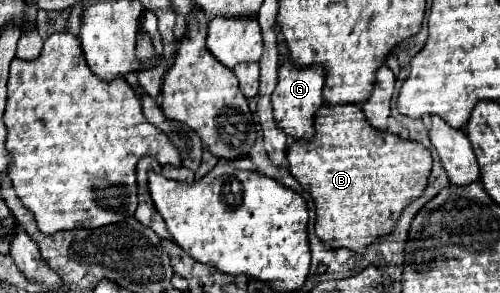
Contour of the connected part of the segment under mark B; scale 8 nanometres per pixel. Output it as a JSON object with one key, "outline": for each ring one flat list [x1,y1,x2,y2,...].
{"outline":[[323,103,315,113,313,127,315,135,311,141,293,141,287,149,289,171,315,201,317,237,331,249,347,247,351,251,363,251,369,243,389,235,405,205,423,193,431,173,431,153,417,141,405,141,391,131,373,129,357,103]]}

